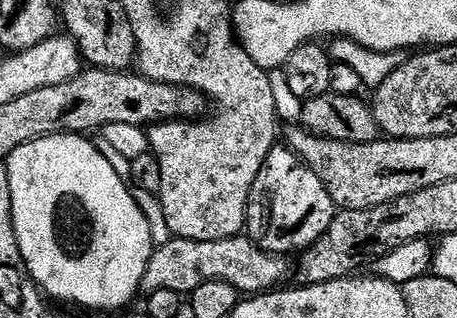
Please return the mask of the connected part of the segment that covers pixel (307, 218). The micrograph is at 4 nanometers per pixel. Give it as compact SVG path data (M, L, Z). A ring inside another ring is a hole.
M276 144L264 160L256 184L252 184L246 205L245 233L264 252L297 255L328 232L328 224L332 224L335 213L332 196L328 196L328 188L320 184L320 176L305 166L289 146Z

